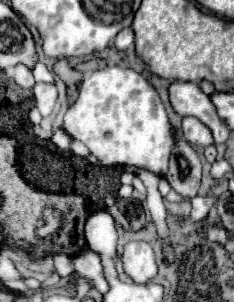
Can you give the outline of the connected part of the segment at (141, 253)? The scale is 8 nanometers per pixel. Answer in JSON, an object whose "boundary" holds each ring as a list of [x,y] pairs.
{"boundary":[[[129,242],[121,254],[123,270],[135,284],[149,284],[157,276],[157,262],[147,242]]]}

